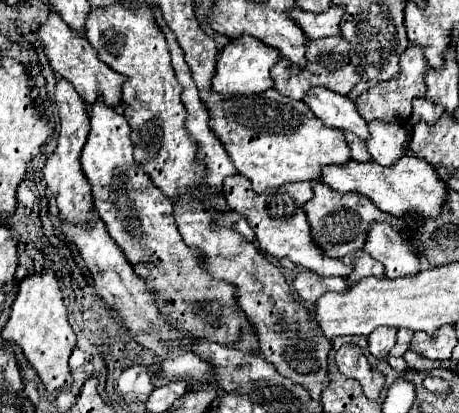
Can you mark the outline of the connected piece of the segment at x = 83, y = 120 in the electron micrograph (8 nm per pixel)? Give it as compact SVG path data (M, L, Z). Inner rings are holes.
M57 78L55 84L55 106L57 106L57 114L59 114L59 138L57 138L57 148L53 152L53 156L49 158L47 166L45 166L45 180L49 190L53 192L59 212L71 220L71 222L85 222L89 210L93 208L93 198L91 198L91 186L81 170L79 164L79 154L85 146L87 134L89 134L89 116L85 110L85 102L83 98L75 92L75 88L71 86L71 82Z

